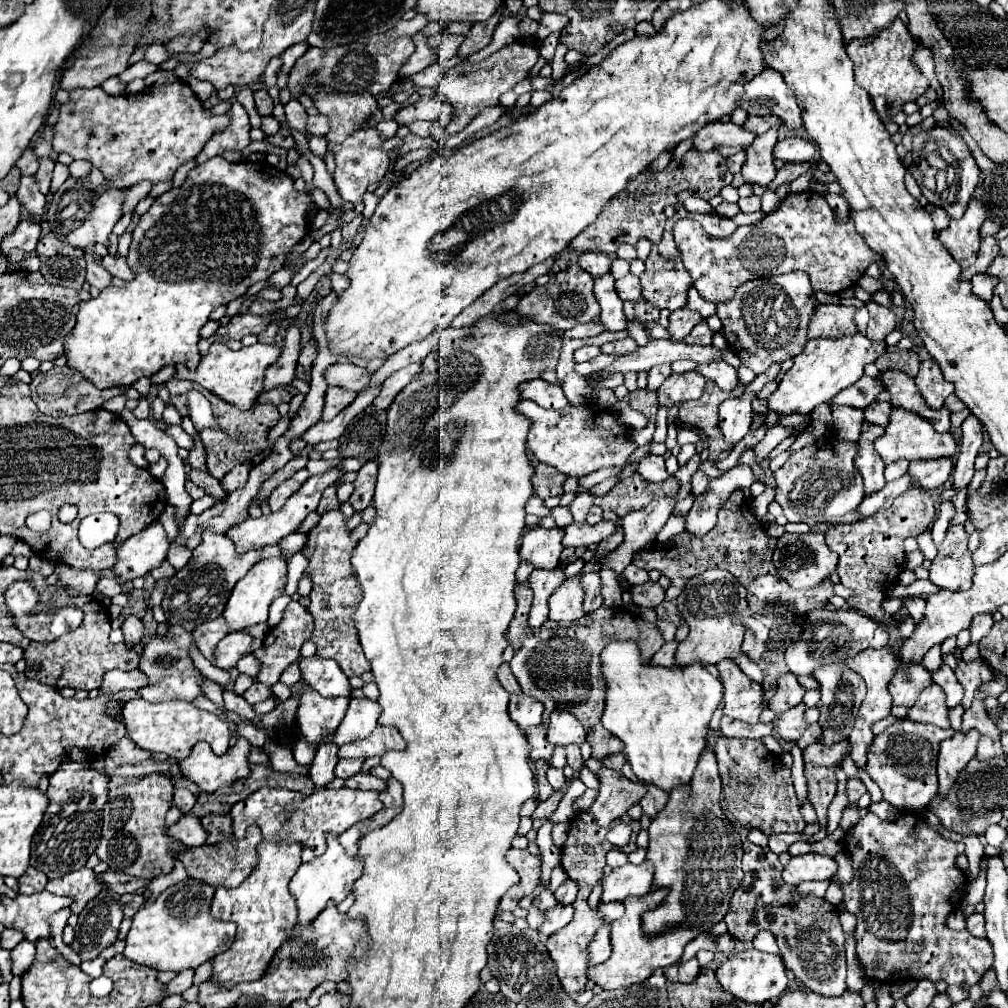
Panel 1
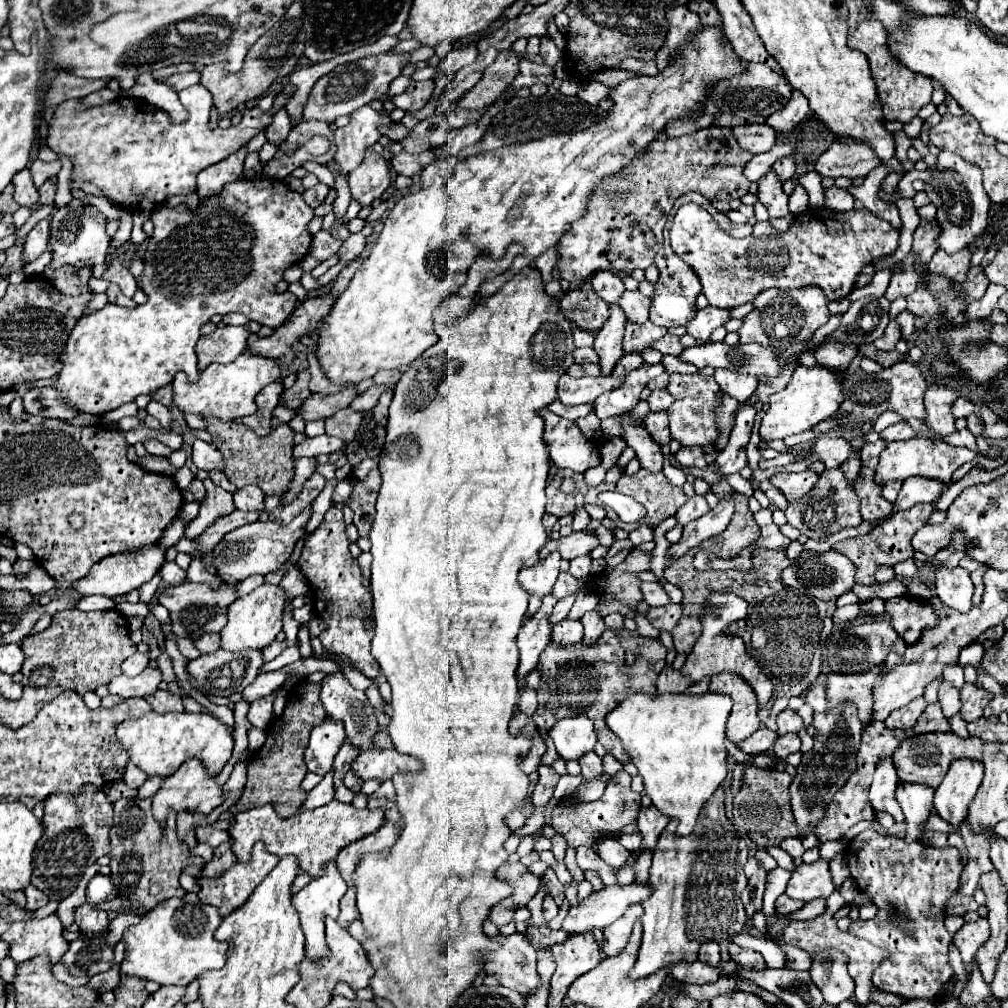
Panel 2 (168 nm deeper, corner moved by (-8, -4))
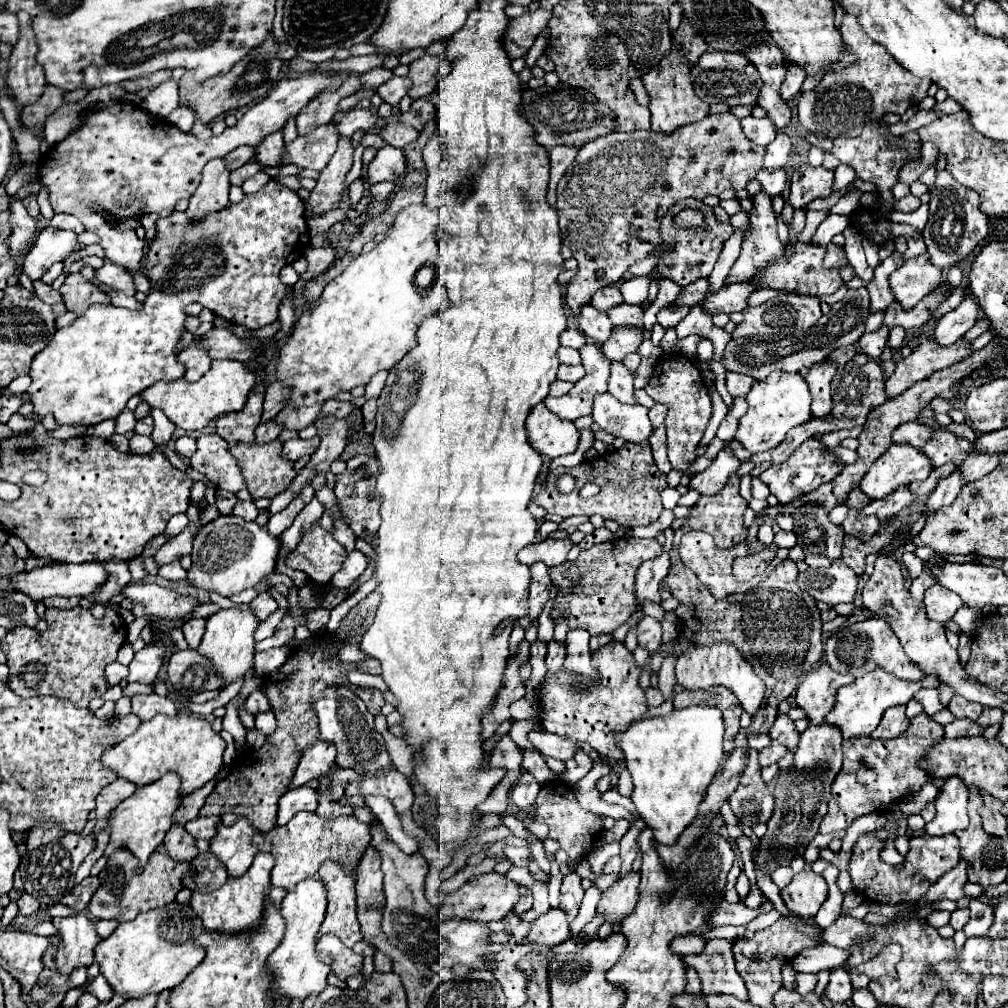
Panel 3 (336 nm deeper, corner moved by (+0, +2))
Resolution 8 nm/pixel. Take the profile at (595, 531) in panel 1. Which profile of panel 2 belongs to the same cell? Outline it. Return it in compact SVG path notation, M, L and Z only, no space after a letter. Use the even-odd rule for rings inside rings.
M573 532L567 538L559 538L555 544L557 552L561 554L561 558L565 560L573 560L581 554L589 554L595 546L599 546L599 540L595 534L587 534L587 532Z

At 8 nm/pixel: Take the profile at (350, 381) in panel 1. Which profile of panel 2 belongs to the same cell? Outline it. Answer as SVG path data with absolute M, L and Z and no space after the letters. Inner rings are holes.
M345 386L339 394L331 394L331 396L311 394L311 396L301 404L299 414L303 416L305 422L323 420L323 418L333 416L337 410L347 408L355 396L357 396L355 386Z

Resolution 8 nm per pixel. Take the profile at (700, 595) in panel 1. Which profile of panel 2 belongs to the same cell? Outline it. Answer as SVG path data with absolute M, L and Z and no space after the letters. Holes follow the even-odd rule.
M727 592L725 594L711 594L709 600L705 602L705 616L701 618L703 634L697 640L697 644L693 646L693 652L687 656L687 662L681 668L681 672L687 678L691 678L693 682L699 682L705 676L715 676L715 674L721 674L721 672L737 674L757 694L759 708L765 708L765 704L773 696L773 684L771 684L771 680L763 674L759 662L749 652L745 652L747 650L745 642L741 638L737 638L737 636L729 636L727 634L729 624L735 622L735 620L741 620L745 616L747 616L747 602L743 598L739 598L737 594L727 594Z

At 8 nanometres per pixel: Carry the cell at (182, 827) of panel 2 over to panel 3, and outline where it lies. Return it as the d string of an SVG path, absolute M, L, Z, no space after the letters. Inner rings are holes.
M171 828L165 834L165 842L163 844L165 844L169 856L173 860L179 860L179 862L189 862L199 854L199 850L195 846L195 838L189 836L185 832L185 828Z

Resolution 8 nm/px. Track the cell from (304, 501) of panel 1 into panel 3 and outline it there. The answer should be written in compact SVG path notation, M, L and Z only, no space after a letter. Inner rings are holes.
M233 514L219 516L207 524L195 538L193 544L193 566L189 568L189 582L203 590L215 590L221 596L231 596L235 592L247 590L273 572L277 564L281 538L267 532L267 528L257 522L247 522Z

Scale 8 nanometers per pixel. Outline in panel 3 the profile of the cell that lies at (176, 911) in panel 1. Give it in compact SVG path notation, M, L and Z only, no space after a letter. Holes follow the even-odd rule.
M171 902L119 924L117 930L95 948L95 960L101 966L101 974L115 992L125 994L127 998L173 990L205 958L205 948L197 946L197 936L191 936L189 932L191 922L189 904Z

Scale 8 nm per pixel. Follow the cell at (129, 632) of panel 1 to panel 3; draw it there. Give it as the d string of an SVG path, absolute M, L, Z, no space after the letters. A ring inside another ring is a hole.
M111 662L111 664L107 664L107 668L105 668L105 674L107 674L107 682L109 682L109 686L113 686L113 684L119 684L125 676L127 676L127 666L123 666L123 664L119 664L119 662Z

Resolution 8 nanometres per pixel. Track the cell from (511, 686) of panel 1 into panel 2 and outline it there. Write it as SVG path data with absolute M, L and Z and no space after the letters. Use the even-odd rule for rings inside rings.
M527 688L519 696L519 710L525 714L533 714L537 710L537 692L533 688Z

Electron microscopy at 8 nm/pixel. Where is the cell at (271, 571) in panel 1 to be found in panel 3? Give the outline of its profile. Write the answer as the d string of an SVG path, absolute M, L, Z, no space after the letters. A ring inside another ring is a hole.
M235 604L227 610L219 610L213 616L207 618L207 630L199 644L199 652L213 658L213 664L217 668L217 674L225 680L225 684L237 680L253 666L253 654L255 654L255 630L259 626L259 620L249 604Z

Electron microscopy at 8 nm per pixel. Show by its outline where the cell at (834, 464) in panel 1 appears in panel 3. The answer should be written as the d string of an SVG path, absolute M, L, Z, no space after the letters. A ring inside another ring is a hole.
M803 504L797 508L797 514L793 514L793 532L797 534L799 542L807 548L805 550L805 562L813 568L831 564L835 558L841 558L841 540L845 536L841 524L833 524L829 520L829 512L819 504Z

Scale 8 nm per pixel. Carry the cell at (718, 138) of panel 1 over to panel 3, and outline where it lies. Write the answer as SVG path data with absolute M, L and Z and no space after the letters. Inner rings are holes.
M747 116L741 120L741 128L745 132L745 136L749 140L753 140L755 144L761 144L761 146L767 146L775 140L777 136L777 130L775 130L775 124L765 116L765 118L753 118L753 116Z

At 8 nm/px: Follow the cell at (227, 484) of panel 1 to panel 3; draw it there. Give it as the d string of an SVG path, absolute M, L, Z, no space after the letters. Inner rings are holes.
M237 500L235 508L233 508L233 514L241 516L245 520L255 520L257 514L259 514L259 510L257 510L257 506L255 506L253 500Z

